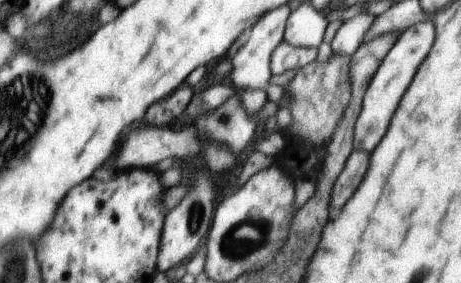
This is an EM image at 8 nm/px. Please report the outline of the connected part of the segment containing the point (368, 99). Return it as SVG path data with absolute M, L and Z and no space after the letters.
M430 19L415 22L406 27L398 34L386 56L380 61L378 68L374 71L368 86L366 87L361 102L361 111L353 126L353 149L362 149L370 152L386 132L386 126L392 118L392 112L396 110L402 94L406 92L416 68L428 54L434 40L434 26Z

